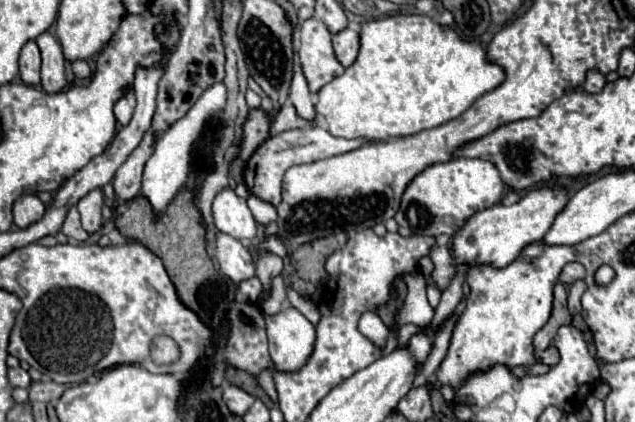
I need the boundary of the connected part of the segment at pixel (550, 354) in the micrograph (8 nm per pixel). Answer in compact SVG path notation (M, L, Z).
M549 346L545 352L537 354L537 360L543 362L543 364L547 364L547 366L555 366L559 362L559 352L557 352L555 346Z

